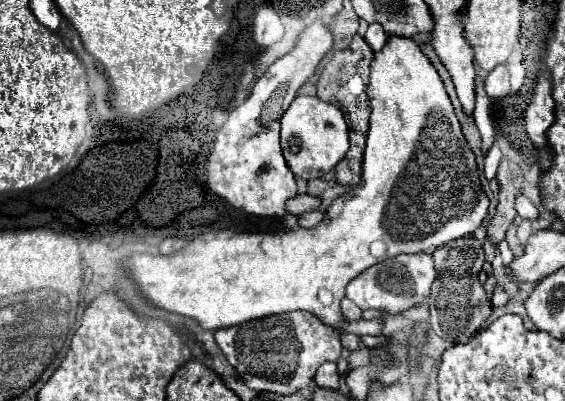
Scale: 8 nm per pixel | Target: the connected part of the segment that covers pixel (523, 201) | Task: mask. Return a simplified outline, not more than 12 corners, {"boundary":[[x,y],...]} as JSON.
{"boundary":[[517,196],[517,214],[535,220],[539,208],[525,196]]}

